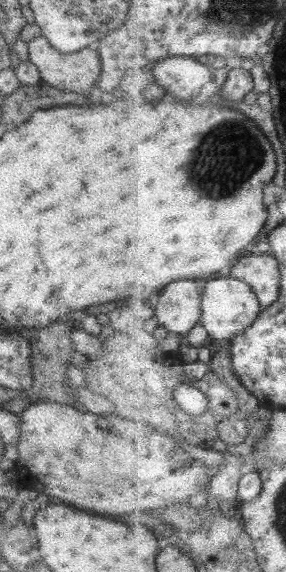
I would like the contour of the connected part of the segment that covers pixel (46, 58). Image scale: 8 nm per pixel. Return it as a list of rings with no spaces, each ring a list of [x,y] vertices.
[[[35,37],[28,42],[29,62],[38,70],[39,78],[46,85],[59,90],[67,90],[89,98],[89,93],[98,81],[101,63],[98,53],[89,48],[63,54],[49,46],[45,37]]]

